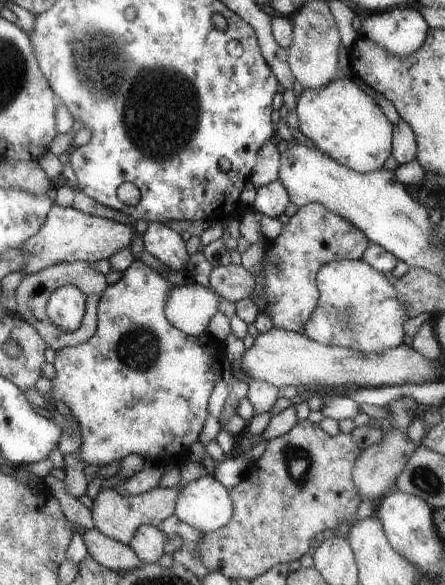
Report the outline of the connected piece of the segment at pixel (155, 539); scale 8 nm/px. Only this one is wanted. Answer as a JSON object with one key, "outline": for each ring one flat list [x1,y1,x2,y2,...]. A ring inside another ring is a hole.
{"outline":[[139,525,128,545,142,564,156,563,164,547,162,534,152,525]]}

